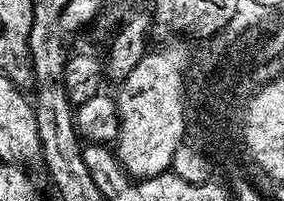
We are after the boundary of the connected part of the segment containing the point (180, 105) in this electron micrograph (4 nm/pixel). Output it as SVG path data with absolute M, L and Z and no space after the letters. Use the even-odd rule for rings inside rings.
M170 44L167 48L158 48L155 50L147 51L146 57L140 62L140 66L136 66L136 70L132 70L132 74L128 74L126 80L121 81L119 92L116 92L116 99L118 101L118 139L116 141L116 160L120 165L123 164L128 171L131 172L131 177L145 178L147 176L158 176L162 172L169 169L172 162L172 154L176 154L176 148L180 146L182 142L182 136L186 132L186 124L188 117L188 104L184 97L184 69L188 64L188 52L181 48L178 44Z

